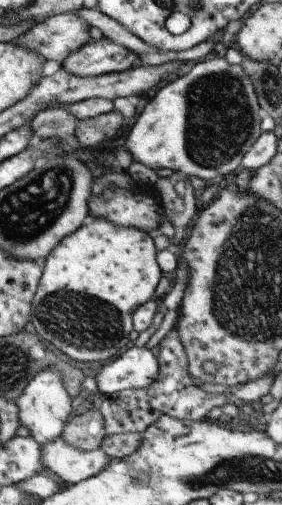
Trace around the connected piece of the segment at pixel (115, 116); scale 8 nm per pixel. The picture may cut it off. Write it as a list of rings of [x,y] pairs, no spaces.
[[[117,110],[79,120],[76,127],[76,139],[83,149],[93,147],[111,139],[121,129],[121,125],[123,125],[123,115]]]

